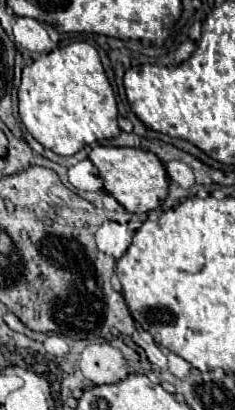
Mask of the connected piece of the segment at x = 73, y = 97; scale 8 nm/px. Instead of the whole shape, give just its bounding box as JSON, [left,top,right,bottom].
[18,42,120,156]

